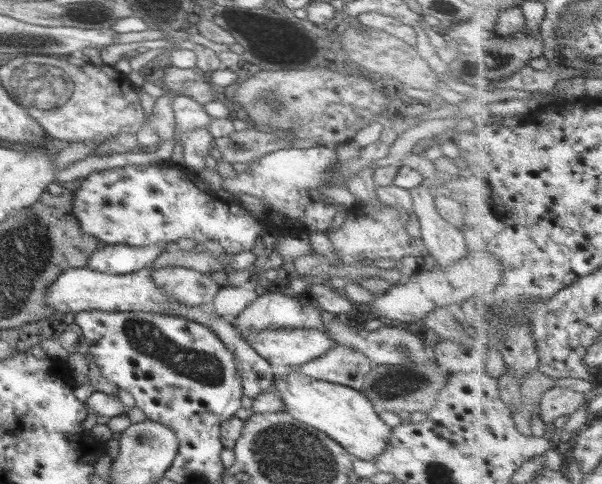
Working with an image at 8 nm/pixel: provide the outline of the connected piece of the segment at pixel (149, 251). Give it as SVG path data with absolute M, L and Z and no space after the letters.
M102 245L87 260L90 270L123 275L151 264L165 246Z

